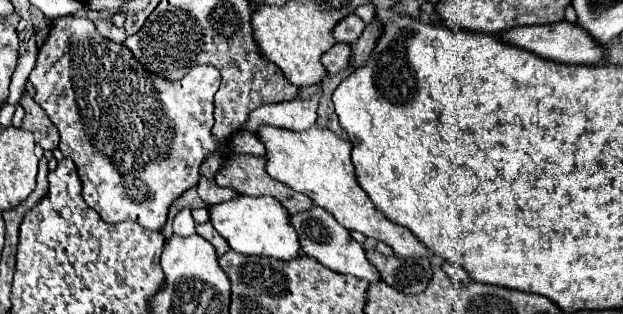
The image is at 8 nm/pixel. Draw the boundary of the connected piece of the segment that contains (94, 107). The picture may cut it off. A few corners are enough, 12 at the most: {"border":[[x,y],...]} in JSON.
{"border":[[54,20],[34,100],[102,220],[160,232],[218,144],[220,72],[166,82]]}

